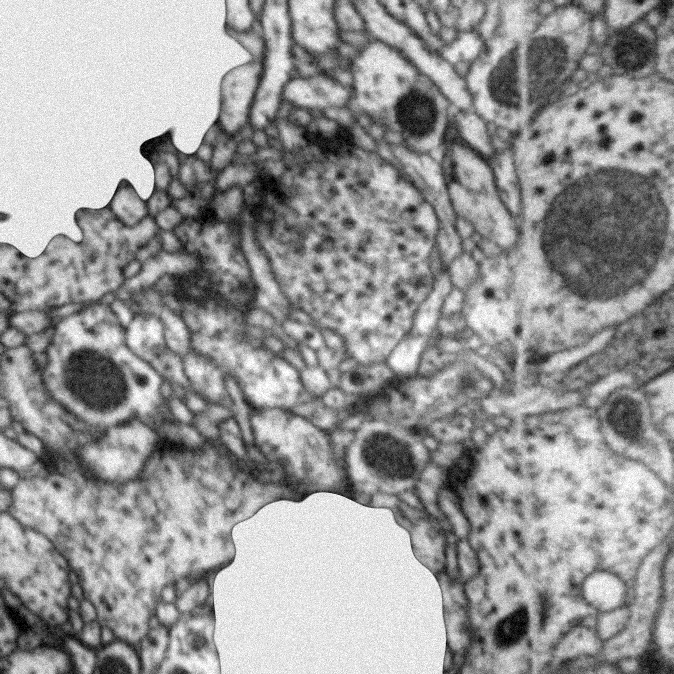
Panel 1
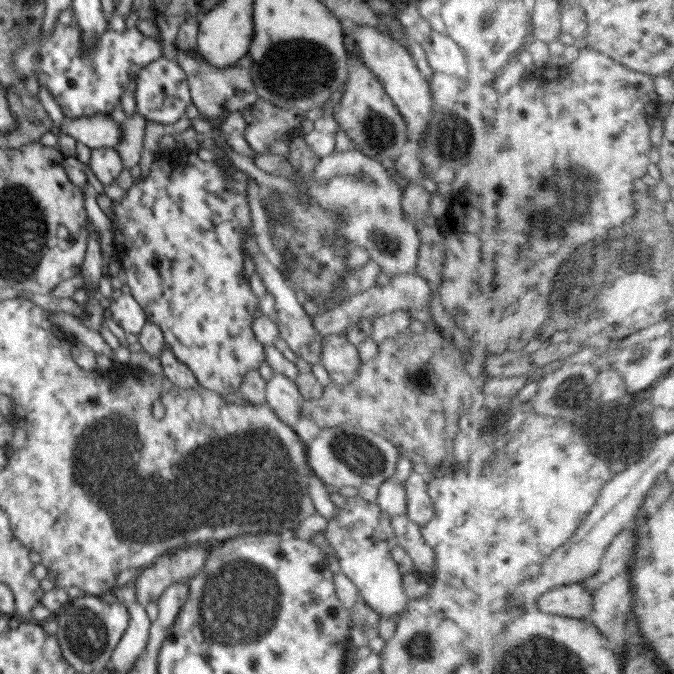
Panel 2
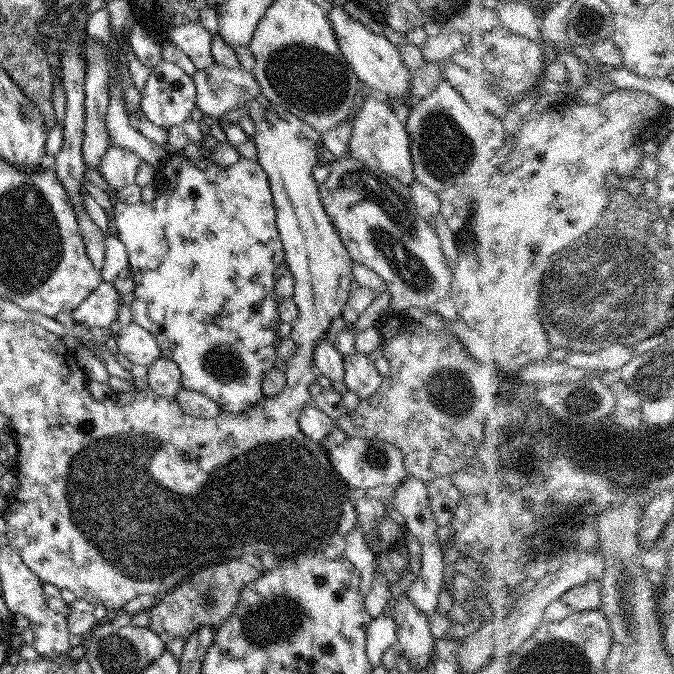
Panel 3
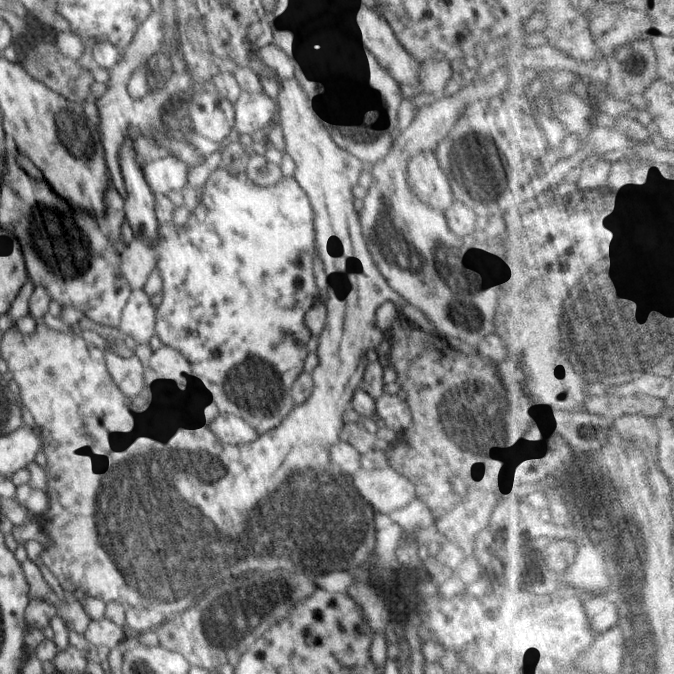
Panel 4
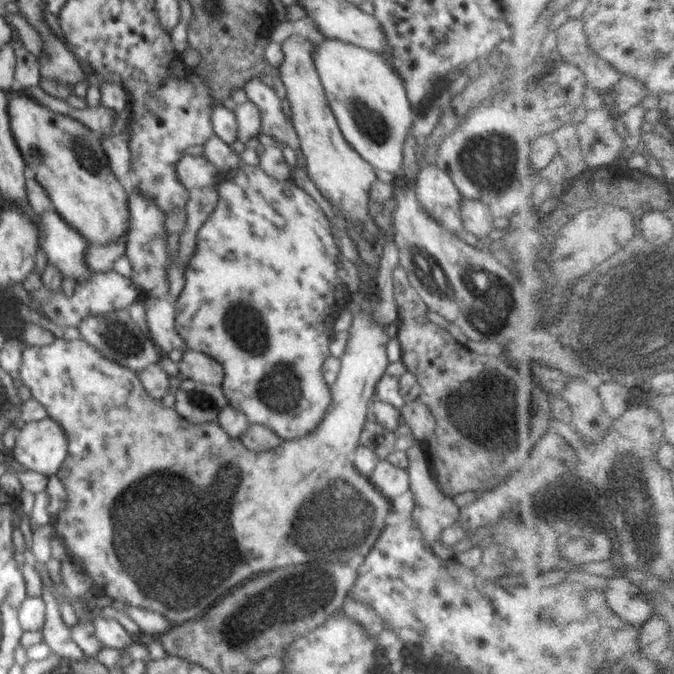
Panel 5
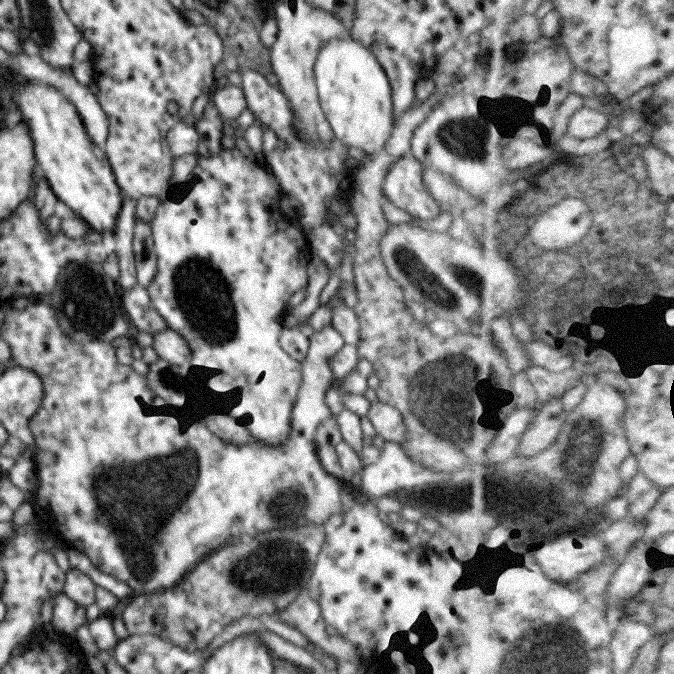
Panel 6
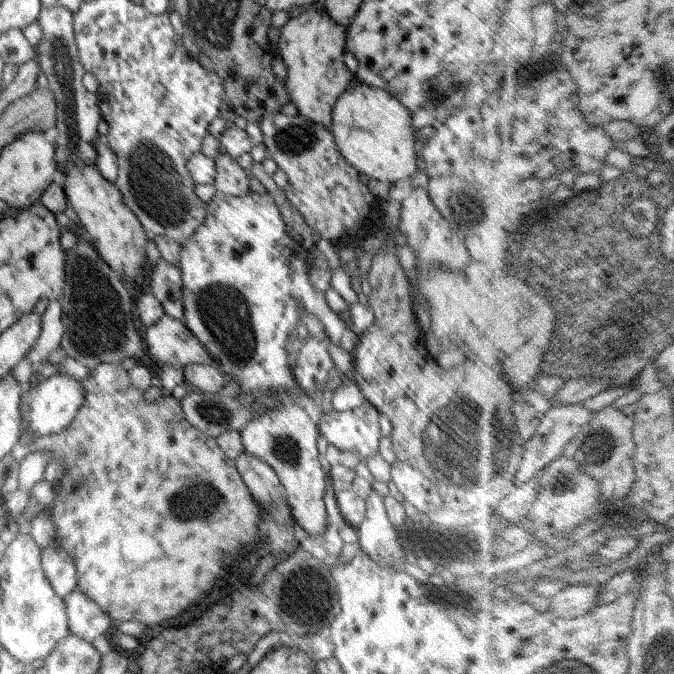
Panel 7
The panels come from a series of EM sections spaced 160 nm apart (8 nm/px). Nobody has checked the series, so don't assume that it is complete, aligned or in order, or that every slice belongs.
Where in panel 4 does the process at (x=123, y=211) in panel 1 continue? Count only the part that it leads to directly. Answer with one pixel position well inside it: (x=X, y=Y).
(x=170, y=174)

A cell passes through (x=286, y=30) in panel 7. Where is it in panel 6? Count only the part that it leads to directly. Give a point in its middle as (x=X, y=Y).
(x=303, y=29)

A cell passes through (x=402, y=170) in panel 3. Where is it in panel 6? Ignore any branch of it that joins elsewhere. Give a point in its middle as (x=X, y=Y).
(x=405, y=187)

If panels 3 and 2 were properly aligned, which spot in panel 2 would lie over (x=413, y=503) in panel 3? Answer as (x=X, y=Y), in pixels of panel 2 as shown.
(x=397, y=504)

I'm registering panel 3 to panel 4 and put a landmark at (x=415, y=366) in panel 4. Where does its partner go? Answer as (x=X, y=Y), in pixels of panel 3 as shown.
(x=390, y=343)

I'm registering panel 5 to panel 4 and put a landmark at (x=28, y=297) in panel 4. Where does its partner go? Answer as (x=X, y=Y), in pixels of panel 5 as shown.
(x=28, y=302)

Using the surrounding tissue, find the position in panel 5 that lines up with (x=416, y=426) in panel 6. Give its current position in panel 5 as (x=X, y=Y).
(x=461, y=438)

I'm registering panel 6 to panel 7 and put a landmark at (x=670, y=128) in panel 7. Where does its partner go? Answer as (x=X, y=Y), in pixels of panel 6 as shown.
(x=653, y=94)

